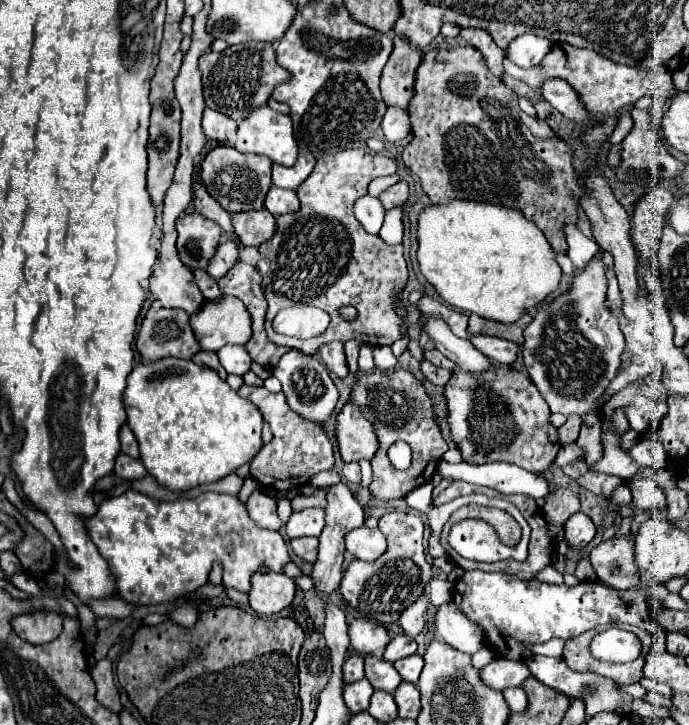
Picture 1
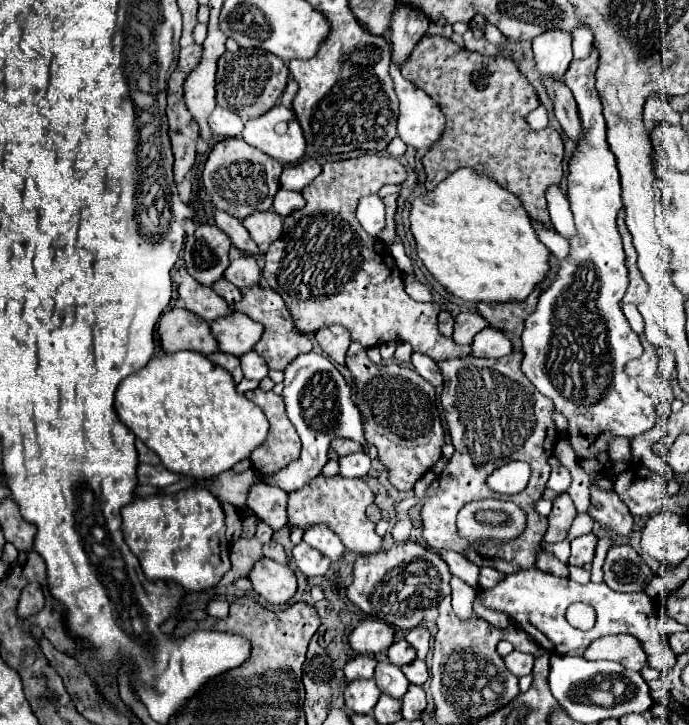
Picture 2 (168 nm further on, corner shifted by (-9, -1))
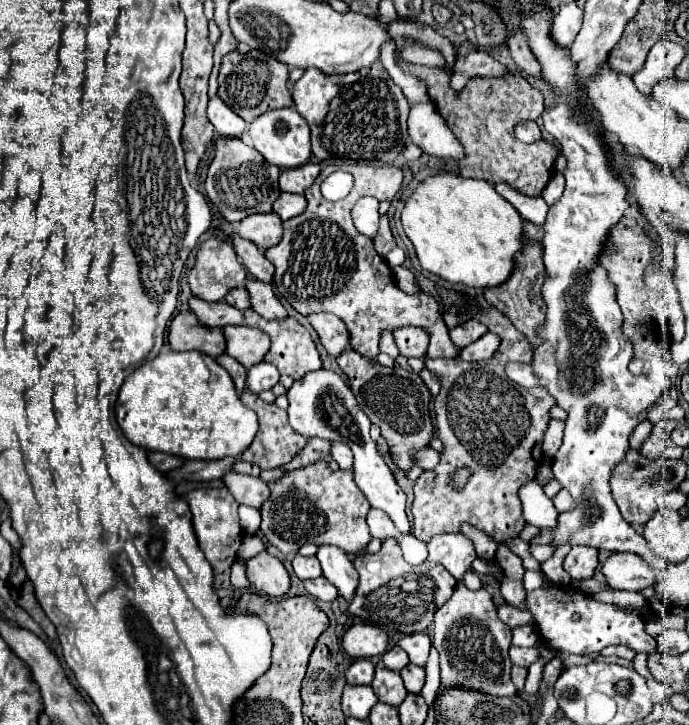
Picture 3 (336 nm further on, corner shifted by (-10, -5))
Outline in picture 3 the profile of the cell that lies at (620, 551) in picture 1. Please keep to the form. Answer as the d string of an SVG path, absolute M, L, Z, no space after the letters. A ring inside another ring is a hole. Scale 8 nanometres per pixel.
M612 554L602 566L602 574L616 590L640 592L654 584L652 568L638 554Z

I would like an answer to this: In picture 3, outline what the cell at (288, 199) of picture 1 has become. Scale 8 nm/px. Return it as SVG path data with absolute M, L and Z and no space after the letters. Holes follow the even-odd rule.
M282 192L278 196L278 200L274 202L274 212L282 218L294 218L298 214L302 214L306 210L306 198L302 194L290 194L290 192Z

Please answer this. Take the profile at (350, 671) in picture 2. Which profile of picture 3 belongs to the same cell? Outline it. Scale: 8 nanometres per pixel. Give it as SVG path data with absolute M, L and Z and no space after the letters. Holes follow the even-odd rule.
M354 660L346 670L348 684L370 684L374 676L374 664L370 660Z

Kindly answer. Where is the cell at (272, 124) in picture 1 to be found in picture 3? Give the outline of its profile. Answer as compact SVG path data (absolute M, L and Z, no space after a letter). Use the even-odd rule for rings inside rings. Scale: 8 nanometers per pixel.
M282 108L282 110L270 110L262 116L258 116L248 130L254 148L266 158L268 164L274 164L282 170L302 166L310 160L310 128L308 122L294 110L294 108Z

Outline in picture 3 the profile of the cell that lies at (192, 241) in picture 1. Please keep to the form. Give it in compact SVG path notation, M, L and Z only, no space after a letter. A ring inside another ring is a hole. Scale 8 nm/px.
M210 238L200 244L196 264L188 276L190 290L206 302L220 302L232 288L242 286L246 270L228 242Z

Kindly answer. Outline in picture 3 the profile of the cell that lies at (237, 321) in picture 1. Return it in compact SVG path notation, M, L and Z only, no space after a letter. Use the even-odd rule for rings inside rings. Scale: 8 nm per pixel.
M226 326L226 352L238 360L244 368L250 368L264 360L266 352L270 350L270 338L258 330L248 326Z

